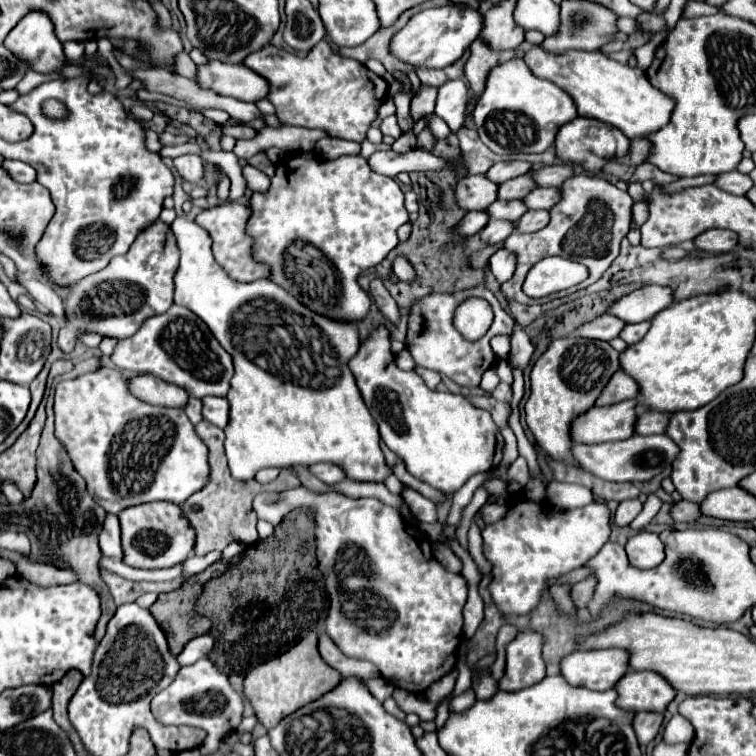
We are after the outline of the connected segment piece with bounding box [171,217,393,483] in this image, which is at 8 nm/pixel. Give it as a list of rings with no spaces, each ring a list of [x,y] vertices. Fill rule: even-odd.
[[[177,217],[171,223],[171,231],[177,237],[181,251],[179,271],[175,275],[175,303],[187,307],[205,321],[215,339],[225,347],[235,365],[229,401],[229,423],[225,427],[225,455],[229,461],[231,477],[237,481],[249,481],[259,469],[287,467],[287,465],[315,465],[333,463],[345,471],[347,479],[383,483],[393,469],[387,465],[379,447],[377,423],[365,407],[361,393],[349,373],[349,359],[357,353],[359,333],[355,325],[341,325],[309,313],[295,297],[289,297],[285,289],[269,279],[257,279],[251,283],[239,283],[227,277],[211,255],[211,237],[201,225],[185,217]]]

